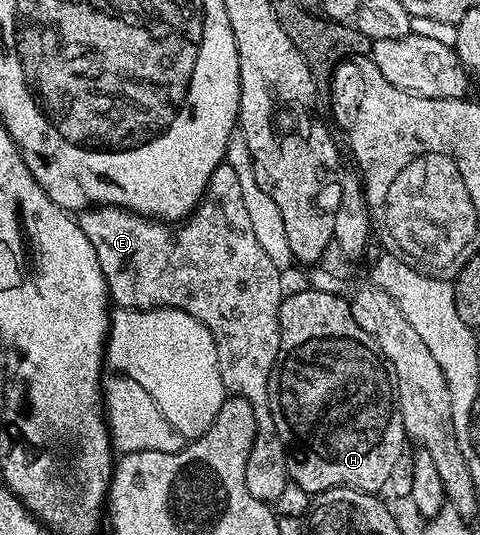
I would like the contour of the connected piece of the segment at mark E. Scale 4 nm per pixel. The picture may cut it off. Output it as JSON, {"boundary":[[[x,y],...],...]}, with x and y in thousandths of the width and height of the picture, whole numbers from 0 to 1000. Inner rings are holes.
{"boundary":[[[473,301],[446,314],[417,379],[373,419],[344,419],[256,393],[250,385],[194,385],[169,393],[163,413],[171,434],[179,434],[179,449],[188,449],[188,458],[196,464],[196,479],[204,479],[204,501],[213,501],[227,559],[244,574],[271,579],[377,579],[410,594],[442,624],[469,731],[477,738],[513,746],[527,763],[527,781],[533,787],[533,821],[513,860],[513,912],[521,912],[521,927],[573,942],[579,927],[588,927],[588,912],[604,905],[604,849],[592,824],[575,811],[558,731],[567,690],[583,656],[588,507],[571,497],[529,441],[510,376],[504,374],[502,340],[488,314]]]}

